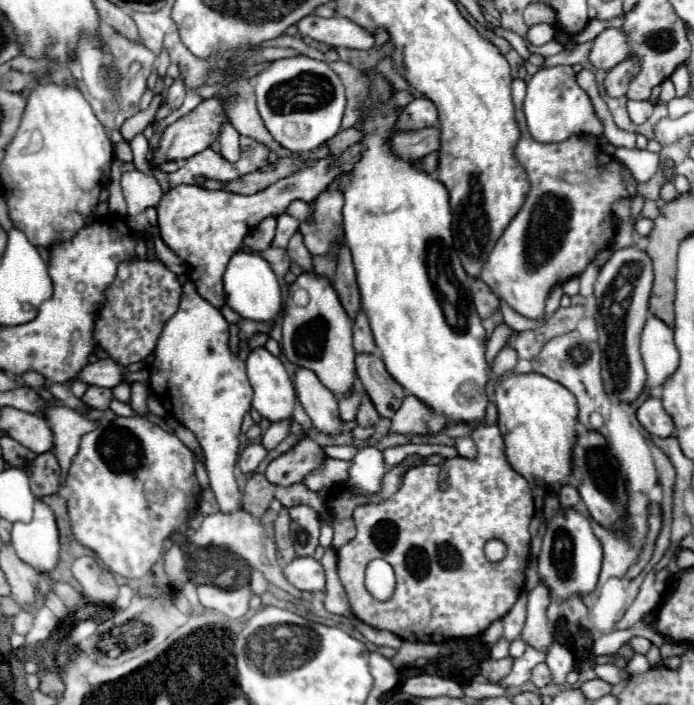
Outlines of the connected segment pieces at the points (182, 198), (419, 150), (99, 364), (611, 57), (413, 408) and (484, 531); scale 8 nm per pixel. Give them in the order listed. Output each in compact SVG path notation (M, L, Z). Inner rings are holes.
M355 143L339 157L327 157L315 161L313 167L303 167L293 175L279 179L267 189L255 195L239 195L227 191L207 191L197 185L177 185L171 187L157 205L157 227L165 245L177 253L181 259L189 263L189 279L197 285L197 291L211 305L221 309L225 305L223 295L223 273L233 257L233 253L241 247L249 229L255 229L265 217L279 217L287 211L289 203L295 199L313 201L321 191L325 191L337 173L349 171L351 165L359 159L363 147Z
M437 125L417 129L417 131L401 131L391 137L391 149L409 161L417 161L431 151L437 151L441 145L441 131Z
M99 359L95 363L85 365L79 375L79 381L87 383L87 385L97 385L97 387L115 387L123 381L123 367L115 365L115 361L111 359Z
M605 29L593 39L593 47L589 53L589 61L595 69L609 71L617 63L629 57L631 49L627 49L627 37L623 37L621 29Z
M407 395L401 409L391 419L391 431L403 435L431 435L439 433L445 427L445 417L435 413L429 405L425 405L415 395Z
M497 425L477 427L471 433L471 439L477 445L475 459L453 457L445 459L443 465L423 463L411 467L403 475L399 489L389 499L381 503L365 503L353 511L357 535L347 545L337 549L337 571L347 591L351 613L363 623L387 629L407 641L443 643L447 639L465 639L483 633L491 621L501 619L523 591L531 543L529 521L535 513L529 483L509 465L505 457L505 441ZM441 471L447 475L447 489L439 487ZM489 539L501 539L505 543L505 559L497 563L487 561L483 547ZM377 557L391 563L397 575L395 595L385 603L375 601L363 585L365 567Z

